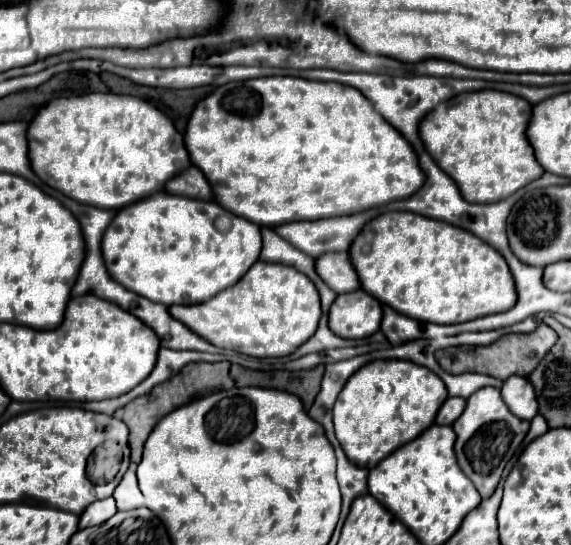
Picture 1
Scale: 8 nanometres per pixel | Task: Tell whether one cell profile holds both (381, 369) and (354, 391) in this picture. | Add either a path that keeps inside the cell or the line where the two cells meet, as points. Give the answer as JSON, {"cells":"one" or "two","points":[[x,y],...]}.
{"cells":"one","points":[[367,378]]}

